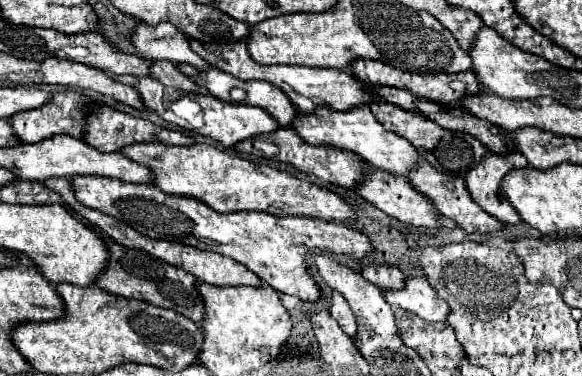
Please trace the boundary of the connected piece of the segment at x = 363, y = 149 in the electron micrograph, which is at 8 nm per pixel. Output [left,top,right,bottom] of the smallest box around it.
[293,105,421,177]

